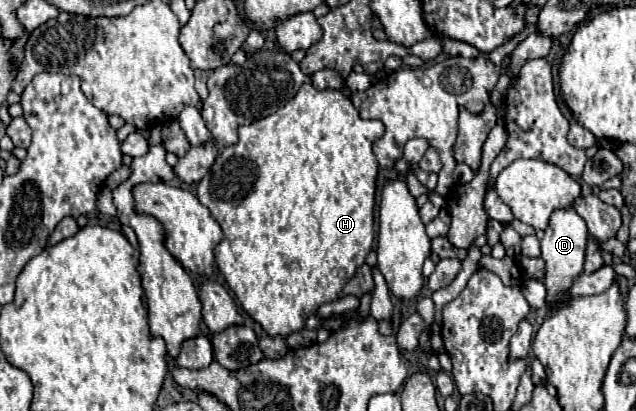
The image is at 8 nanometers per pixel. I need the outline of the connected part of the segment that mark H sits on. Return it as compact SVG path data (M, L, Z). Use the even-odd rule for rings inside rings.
M303 85L299 93L287 101L277 113L263 117L259 121L253 121L251 125L243 125L239 129L239 141L235 145L229 145L221 149L219 157L215 159L209 173L199 181L197 185L197 199L211 211L213 219L223 229L223 241L215 247L215 265L223 273L229 289L235 293L237 301L241 303L243 311L263 327L263 331L269 337L283 337L287 339L289 333L297 333L305 329L307 317L315 315L321 305L339 301L343 297L343 285L355 275L359 265L365 263L365 257L369 255L375 231L373 231L373 207L375 207L375 177L377 177L377 159L371 151L371 145L375 139L383 135L383 123L381 121L363 121L353 107L353 103L341 95L341 91L319 91L313 85Z

